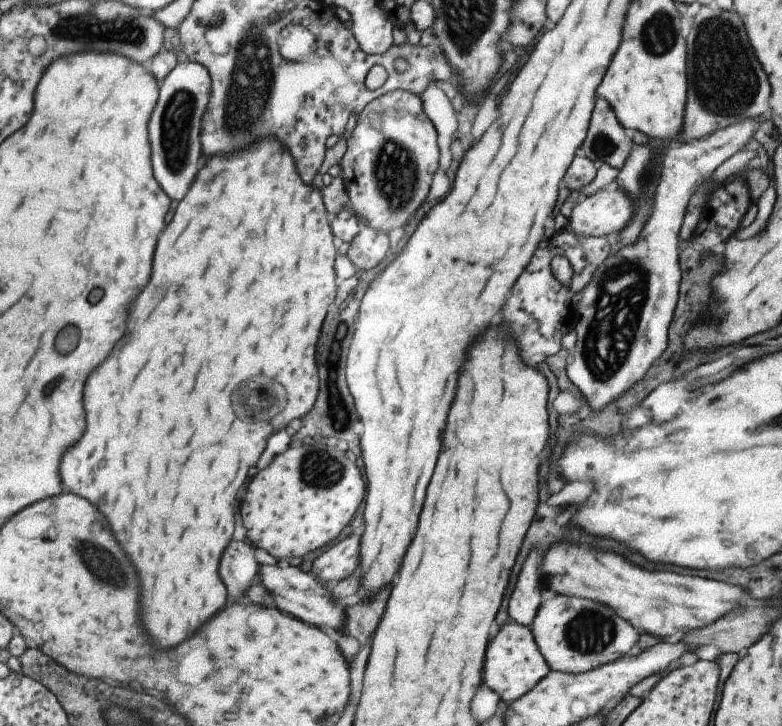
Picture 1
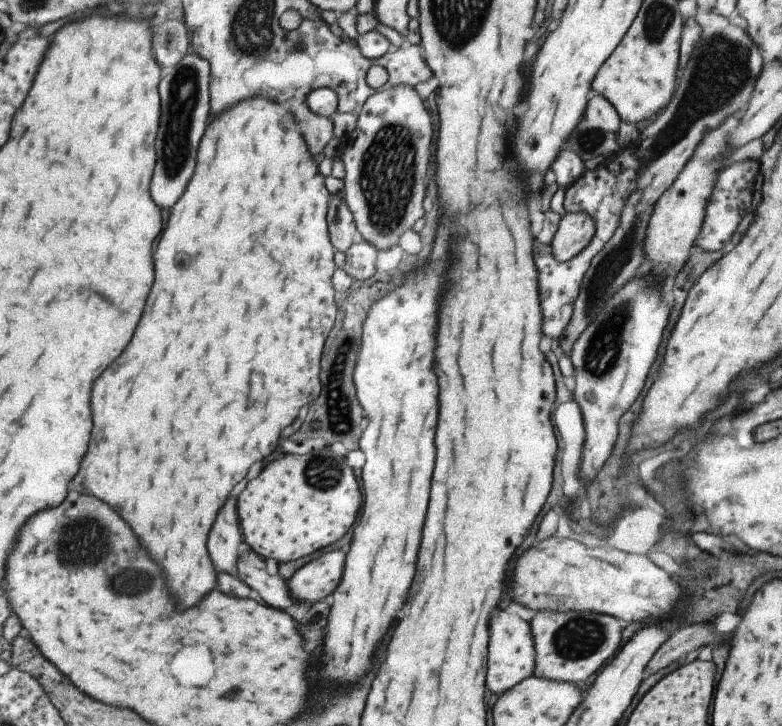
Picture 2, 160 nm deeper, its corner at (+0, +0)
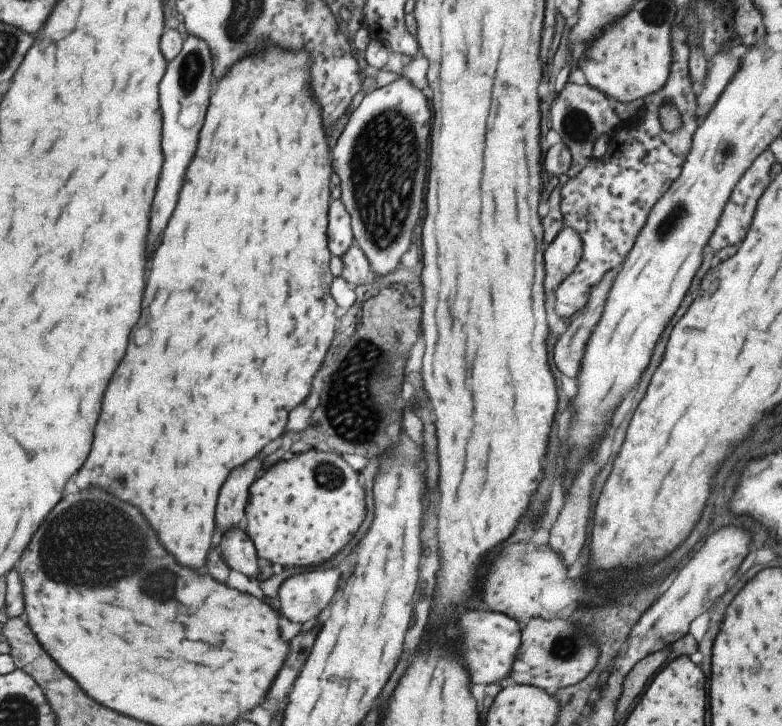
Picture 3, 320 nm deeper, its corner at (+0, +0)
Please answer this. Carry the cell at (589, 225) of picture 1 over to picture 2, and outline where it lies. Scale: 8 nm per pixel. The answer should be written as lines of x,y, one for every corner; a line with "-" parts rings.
565,213
560,217
551,239
551,254
557,263
568,261
588,245
593,236
592,218
582,213

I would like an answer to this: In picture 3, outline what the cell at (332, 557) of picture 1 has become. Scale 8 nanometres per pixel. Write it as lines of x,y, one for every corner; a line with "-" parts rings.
337,568
328,570
309,570
286,578
277,589
275,600
278,602
278,612
292,623
307,623
315,620
316,616
332,602
338,590
340,572

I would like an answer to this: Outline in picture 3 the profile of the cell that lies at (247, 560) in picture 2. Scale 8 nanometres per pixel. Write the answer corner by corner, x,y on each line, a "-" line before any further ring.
233,528
227,530
223,540
219,542
221,546
221,554
226,565
248,579
253,578
258,571
257,555
251,542
251,539
246,535
246,532
241,528

